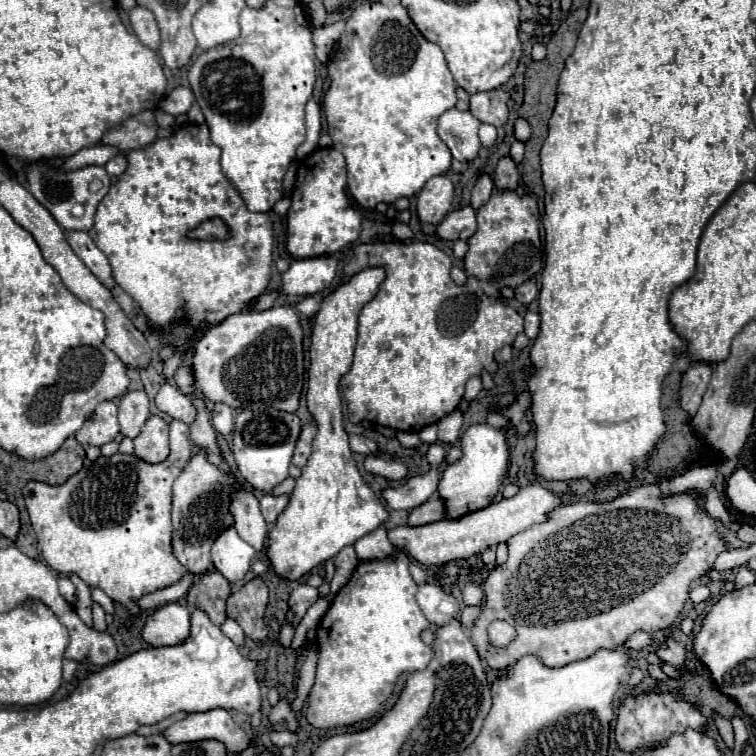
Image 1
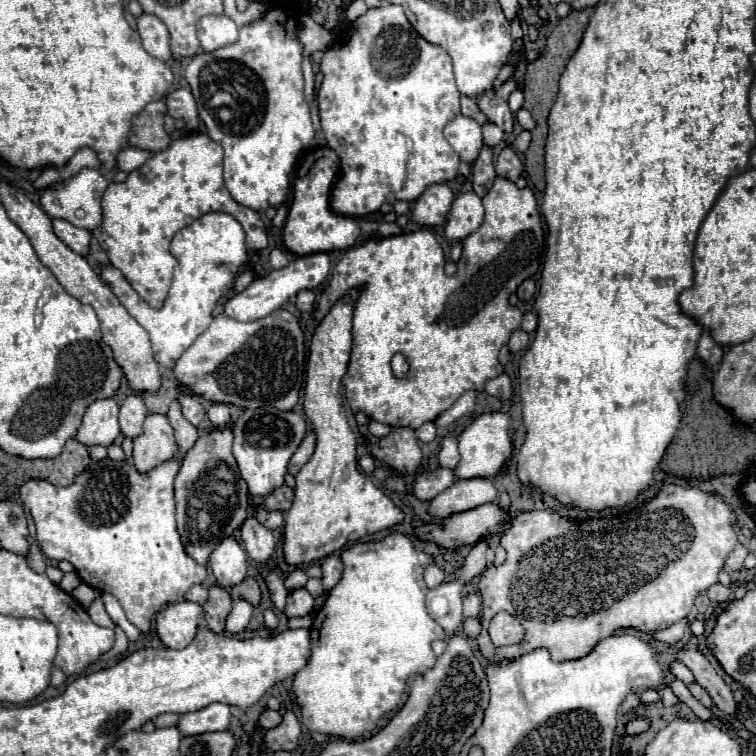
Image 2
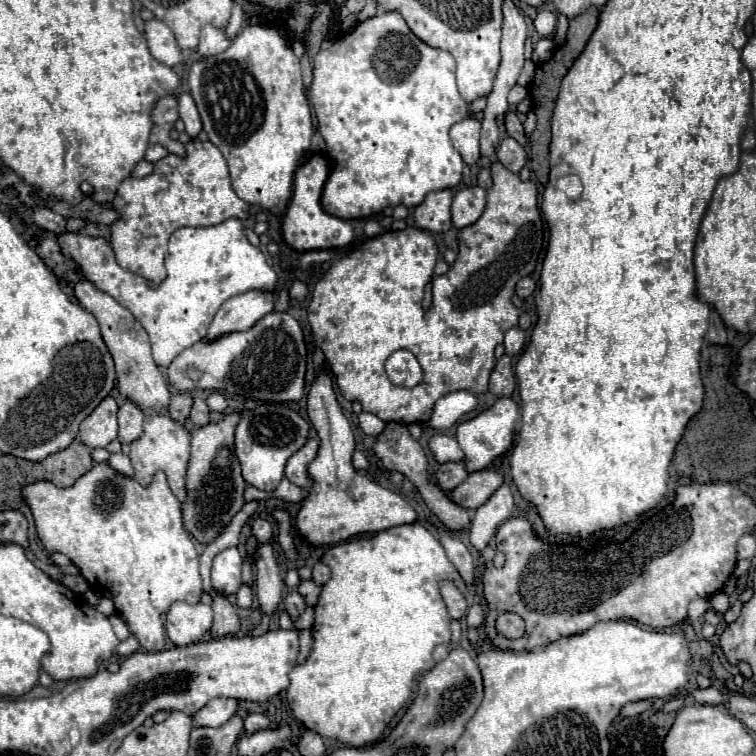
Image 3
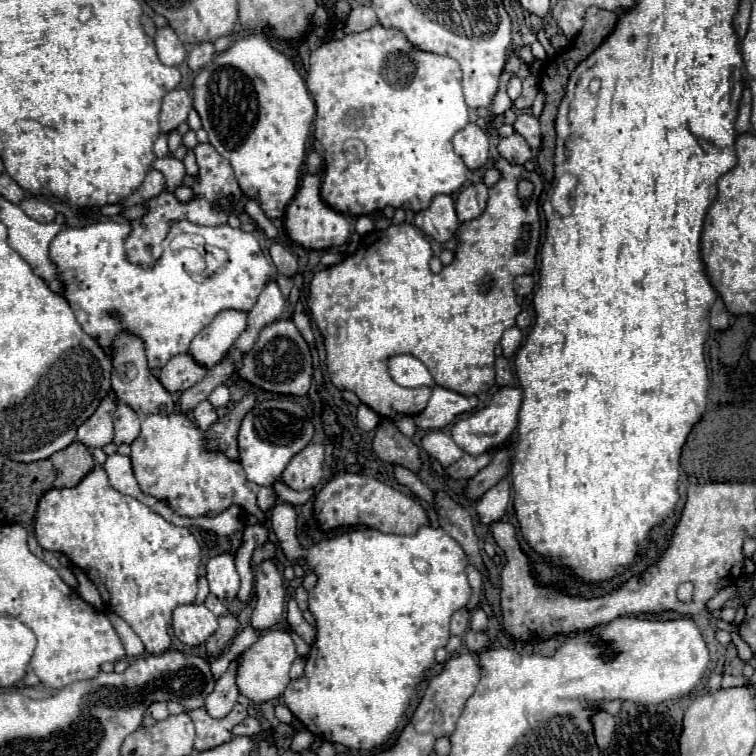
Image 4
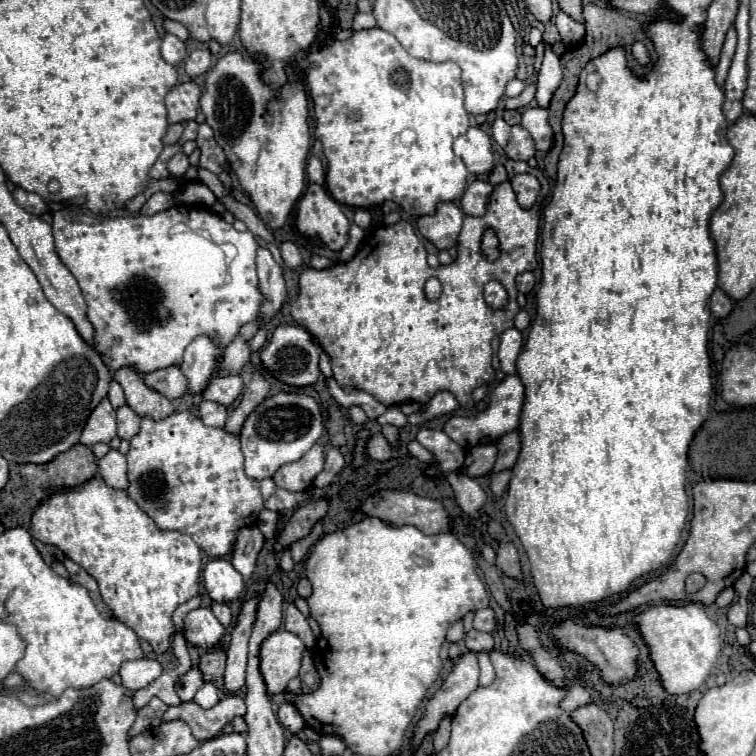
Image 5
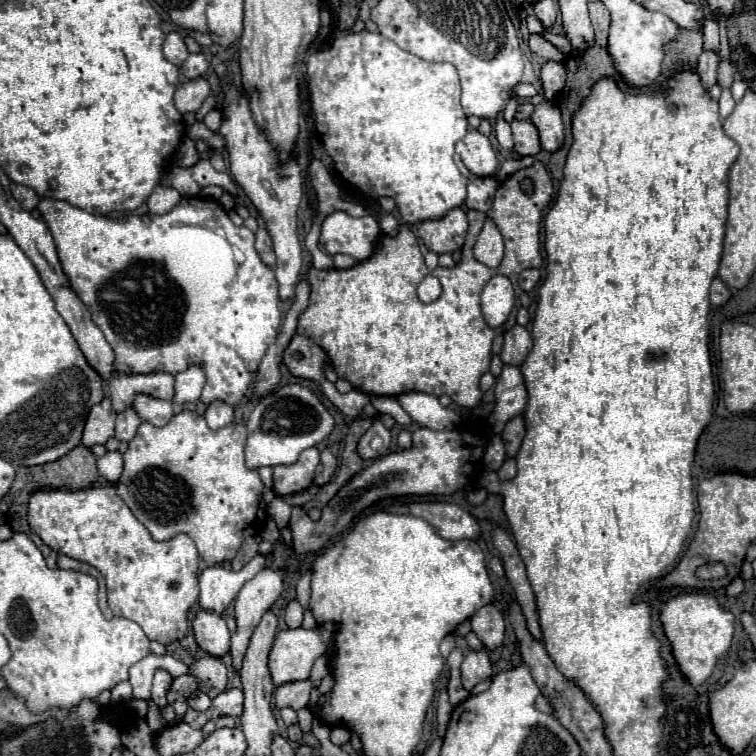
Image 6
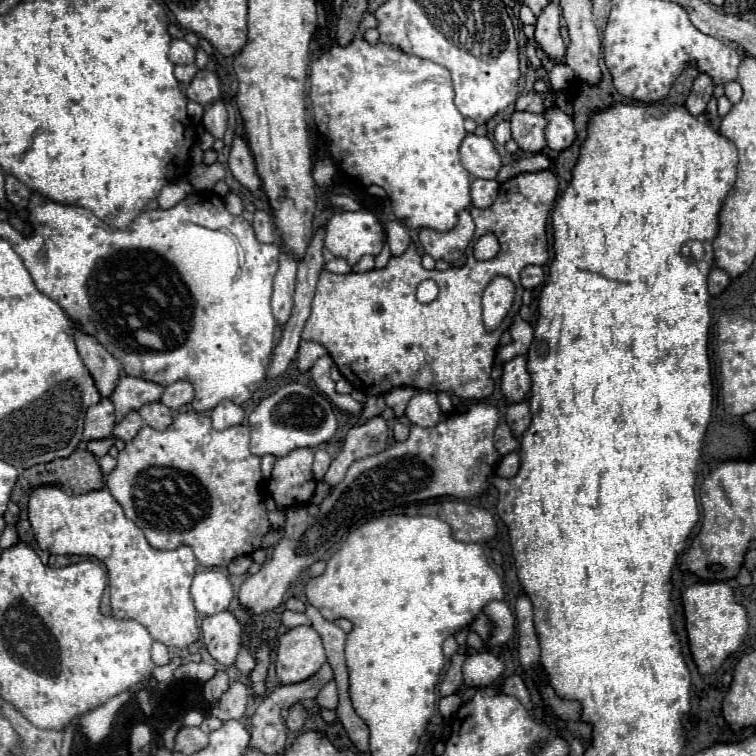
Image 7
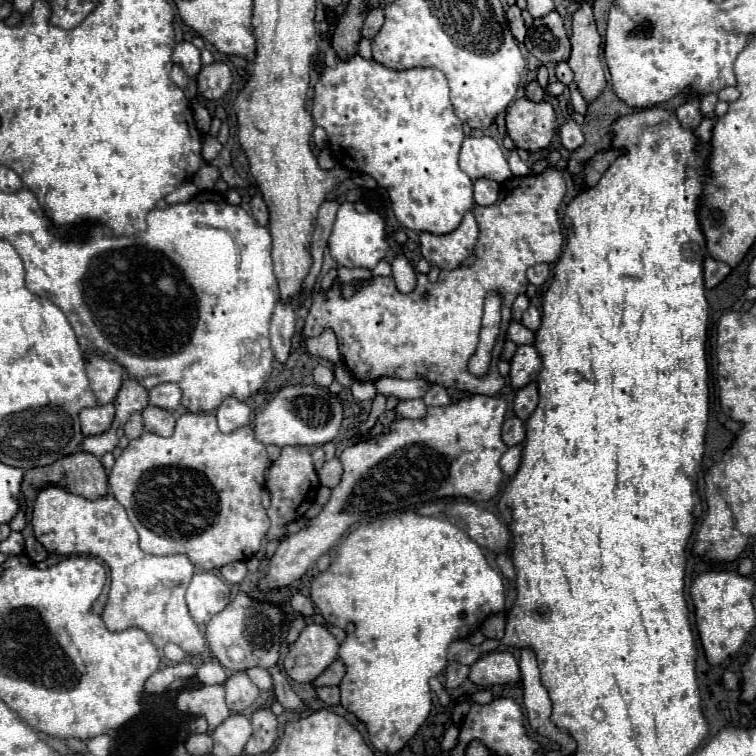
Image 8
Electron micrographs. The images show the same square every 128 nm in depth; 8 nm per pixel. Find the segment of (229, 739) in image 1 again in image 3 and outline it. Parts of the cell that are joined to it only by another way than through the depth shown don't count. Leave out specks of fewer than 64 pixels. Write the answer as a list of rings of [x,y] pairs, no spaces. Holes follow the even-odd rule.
[[[212,698],[200,712],[192,716],[192,724],[198,728],[202,726],[218,728],[234,716],[236,708],[238,708],[238,702],[232,698]]]

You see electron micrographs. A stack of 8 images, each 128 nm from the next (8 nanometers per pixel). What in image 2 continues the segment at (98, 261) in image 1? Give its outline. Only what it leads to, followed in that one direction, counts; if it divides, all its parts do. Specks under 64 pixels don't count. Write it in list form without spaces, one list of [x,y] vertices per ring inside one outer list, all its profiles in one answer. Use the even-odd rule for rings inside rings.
[[[54,220],[54,232],[56,236],[66,244],[70,246],[76,254],[80,254],[82,258],[88,258],[90,254],[90,232],[88,230],[82,230],[82,228],[76,228],[74,224],[66,222],[66,220]]]

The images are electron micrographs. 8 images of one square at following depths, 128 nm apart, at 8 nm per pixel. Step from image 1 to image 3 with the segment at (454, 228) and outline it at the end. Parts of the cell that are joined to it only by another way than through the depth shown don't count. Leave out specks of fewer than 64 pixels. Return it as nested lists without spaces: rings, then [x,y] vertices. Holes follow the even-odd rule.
[[[472,186],[472,188],[464,188],[454,196],[452,202],[452,224],[456,230],[462,230],[470,224],[474,224],[484,208],[486,208],[486,192],[480,186]]]

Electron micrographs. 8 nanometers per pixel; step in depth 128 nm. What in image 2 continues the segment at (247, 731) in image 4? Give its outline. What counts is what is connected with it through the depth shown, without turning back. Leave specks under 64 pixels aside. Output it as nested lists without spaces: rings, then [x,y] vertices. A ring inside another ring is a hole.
[[[264,710],[264,712],[260,714],[260,720],[258,720],[258,724],[260,724],[262,728],[266,728],[266,730],[276,728],[280,722],[282,722],[282,714],[276,712],[276,710]]]

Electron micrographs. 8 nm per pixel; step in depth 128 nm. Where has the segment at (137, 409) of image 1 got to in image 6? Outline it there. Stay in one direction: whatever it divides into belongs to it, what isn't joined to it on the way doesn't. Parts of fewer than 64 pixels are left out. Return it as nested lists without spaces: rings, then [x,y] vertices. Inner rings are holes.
[[[126,408],[116,416],[116,438],[130,442],[136,436],[136,430],[140,426],[140,418],[134,412],[134,408]]]

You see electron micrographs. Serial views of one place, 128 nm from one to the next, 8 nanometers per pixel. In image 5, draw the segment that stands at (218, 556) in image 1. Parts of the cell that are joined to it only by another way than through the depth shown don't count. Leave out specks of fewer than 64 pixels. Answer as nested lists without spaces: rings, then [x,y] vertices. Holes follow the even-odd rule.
[[[214,558],[204,568],[204,588],[216,602],[232,602],[244,588],[242,576],[224,558]]]

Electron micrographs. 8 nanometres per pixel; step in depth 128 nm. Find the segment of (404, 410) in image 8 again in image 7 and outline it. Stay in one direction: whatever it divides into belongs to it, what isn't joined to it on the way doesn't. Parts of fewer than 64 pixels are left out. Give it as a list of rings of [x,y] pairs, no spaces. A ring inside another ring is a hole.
[[[418,390],[418,392],[410,398],[410,402],[408,402],[408,406],[406,406],[406,418],[408,418],[412,424],[416,424],[416,426],[432,428],[432,426],[436,426],[436,424],[444,418],[444,412],[440,410],[434,392]]]

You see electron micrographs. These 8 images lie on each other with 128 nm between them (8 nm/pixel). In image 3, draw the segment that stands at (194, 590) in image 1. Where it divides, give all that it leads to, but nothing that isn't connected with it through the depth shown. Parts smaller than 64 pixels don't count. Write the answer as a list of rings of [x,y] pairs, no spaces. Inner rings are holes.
[[[222,594],[214,596],[212,610],[214,610],[214,620],[212,620],[210,632],[214,638],[230,636],[240,630],[240,618],[236,614],[236,608],[230,604],[230,600],[226,596],[222,596]]]

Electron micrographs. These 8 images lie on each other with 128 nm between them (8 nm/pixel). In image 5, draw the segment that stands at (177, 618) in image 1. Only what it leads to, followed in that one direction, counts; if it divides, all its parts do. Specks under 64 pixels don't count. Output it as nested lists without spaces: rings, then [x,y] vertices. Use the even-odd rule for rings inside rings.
[[[196,608],[184,618],[184,636],[192,646],[214,648],[224,632],[224,626],[216,620],[210,608]]]

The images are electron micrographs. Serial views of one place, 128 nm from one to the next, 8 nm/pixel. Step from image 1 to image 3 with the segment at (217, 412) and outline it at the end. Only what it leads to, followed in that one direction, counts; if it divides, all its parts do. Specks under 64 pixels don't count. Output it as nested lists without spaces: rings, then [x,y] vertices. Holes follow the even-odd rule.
[[[216,392],[208,396],[206,404],[208,404],[208,408],[210,408],[212,412],[224,412],[224,410],[226,410],[226,400],[224,400],[224,396],[222,396],[222,394],[216,394]]]

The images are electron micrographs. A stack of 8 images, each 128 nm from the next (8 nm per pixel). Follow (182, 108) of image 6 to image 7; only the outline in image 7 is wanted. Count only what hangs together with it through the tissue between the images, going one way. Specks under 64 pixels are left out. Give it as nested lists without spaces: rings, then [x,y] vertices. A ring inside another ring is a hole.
[[[200,70],[194,80],[190,82],[190,86],[186,88],[186,98],[192,102],[198,102],[202,106],[212,104],[214,100],[220,98],[220,80],[214,72],[208,70]]]

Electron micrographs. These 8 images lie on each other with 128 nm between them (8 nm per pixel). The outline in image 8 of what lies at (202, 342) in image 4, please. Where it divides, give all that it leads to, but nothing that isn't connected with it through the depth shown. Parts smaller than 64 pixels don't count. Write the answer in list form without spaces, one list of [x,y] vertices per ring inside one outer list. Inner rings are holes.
[[[160,384],[150,390],[150,404],[160,406],[164,410],[178,410],[182,400],[182,390],[178,384]]]

